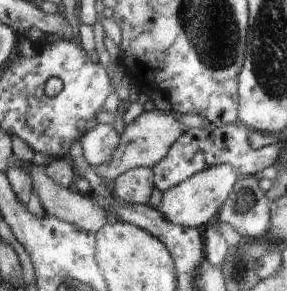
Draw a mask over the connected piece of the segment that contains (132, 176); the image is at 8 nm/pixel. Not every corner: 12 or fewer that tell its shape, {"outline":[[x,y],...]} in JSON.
{"outline":[[129,170],[115,181],[114,197],[149,204],[153,171]]}

